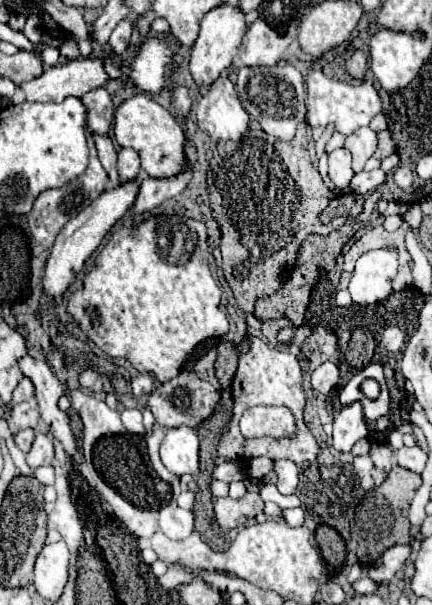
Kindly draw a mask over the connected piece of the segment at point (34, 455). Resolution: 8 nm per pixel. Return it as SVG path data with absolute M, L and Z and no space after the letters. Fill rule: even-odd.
M36 433L36 439L32 443L32 449L26 455L26 461L32 469L40 465L50 465L54 461L54 445L52 439L44 433Z

